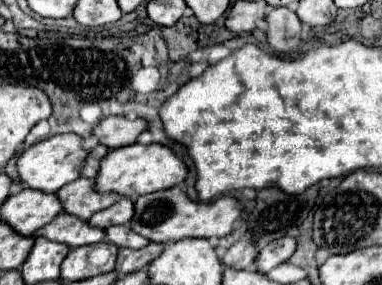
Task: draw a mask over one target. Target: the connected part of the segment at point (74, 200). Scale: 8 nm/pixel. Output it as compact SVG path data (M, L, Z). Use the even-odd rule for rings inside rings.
M77 178L75 182L65 184L55 194L57 194L57 198L61 198L63 212L73 214L81 220L89 220L93 212L109 208L111 204L115 204L121 198L119 194L99 194L99 192L95 192L93 180L89 180L89 178Z

